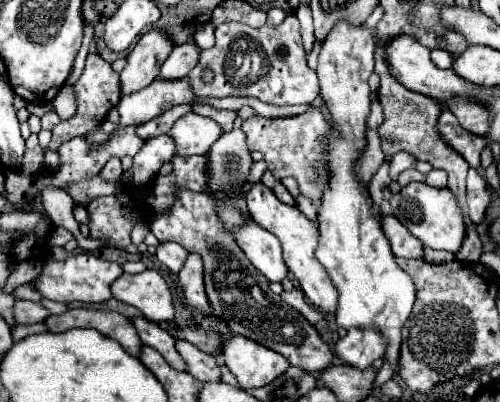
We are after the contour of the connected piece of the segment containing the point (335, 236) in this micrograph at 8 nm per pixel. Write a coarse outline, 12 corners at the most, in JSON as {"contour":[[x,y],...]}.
{"contour":[[343,20],[321,44],[331,180],[317,260],[337,326],[383,334],[399,376],[415,286],[357,180],[375,34]]}

